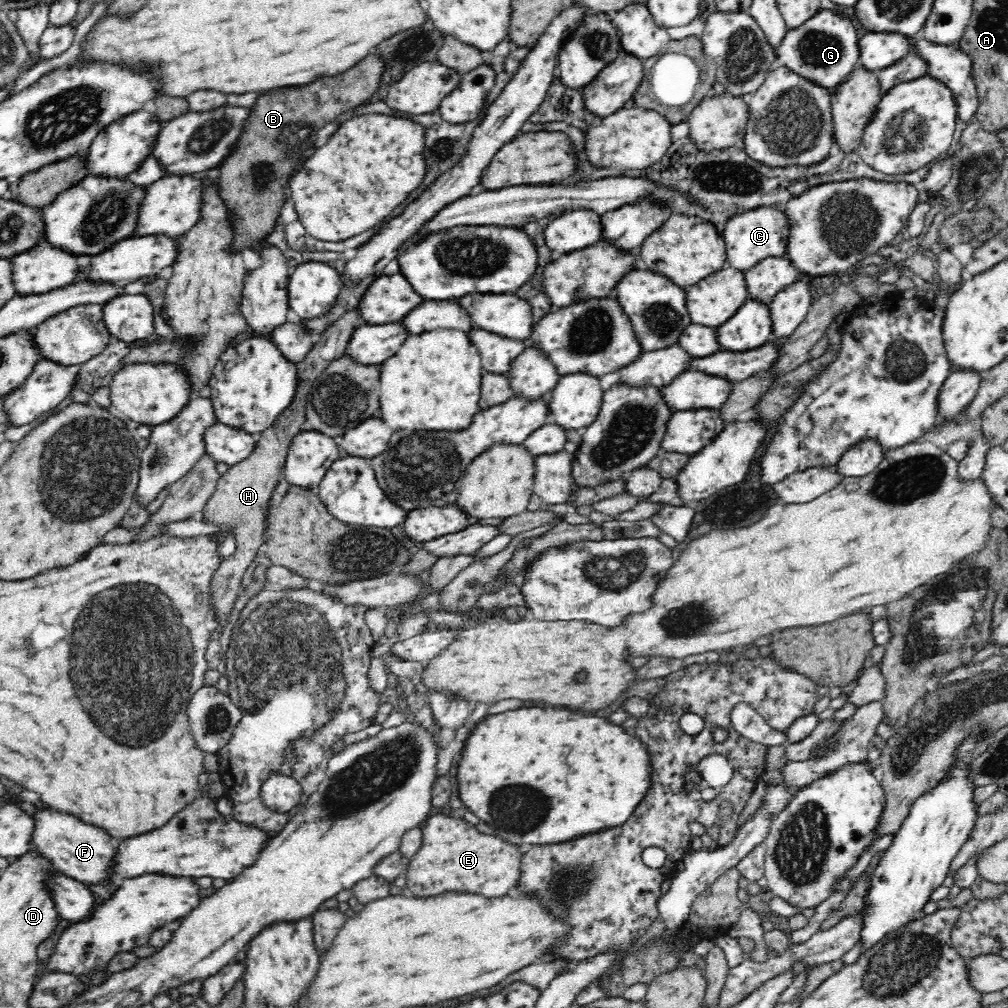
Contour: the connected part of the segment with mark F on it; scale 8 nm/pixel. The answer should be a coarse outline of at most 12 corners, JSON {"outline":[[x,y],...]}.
{"outline":[[44,806],[32,848],[87,885],[118,882],[120,842]]}

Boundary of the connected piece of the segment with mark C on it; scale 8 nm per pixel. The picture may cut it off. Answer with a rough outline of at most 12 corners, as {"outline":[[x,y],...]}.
{"outline":[[758,206],[722,230],[727,266],[785,256],[787,212]]}

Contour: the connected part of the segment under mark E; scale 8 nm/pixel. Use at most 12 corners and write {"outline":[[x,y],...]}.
{"outline":[[430,815],[404,875],[411,896],[518,884],[518,846]]}

